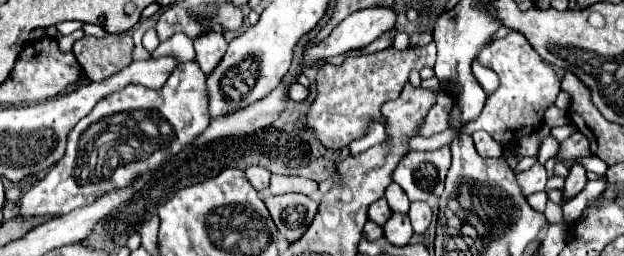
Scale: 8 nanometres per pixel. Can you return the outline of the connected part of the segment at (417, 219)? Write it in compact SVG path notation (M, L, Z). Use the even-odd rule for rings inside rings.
M412 202L408 216L412 220L412 228L416 234L424 234L432 222L432 210L426 202Z

